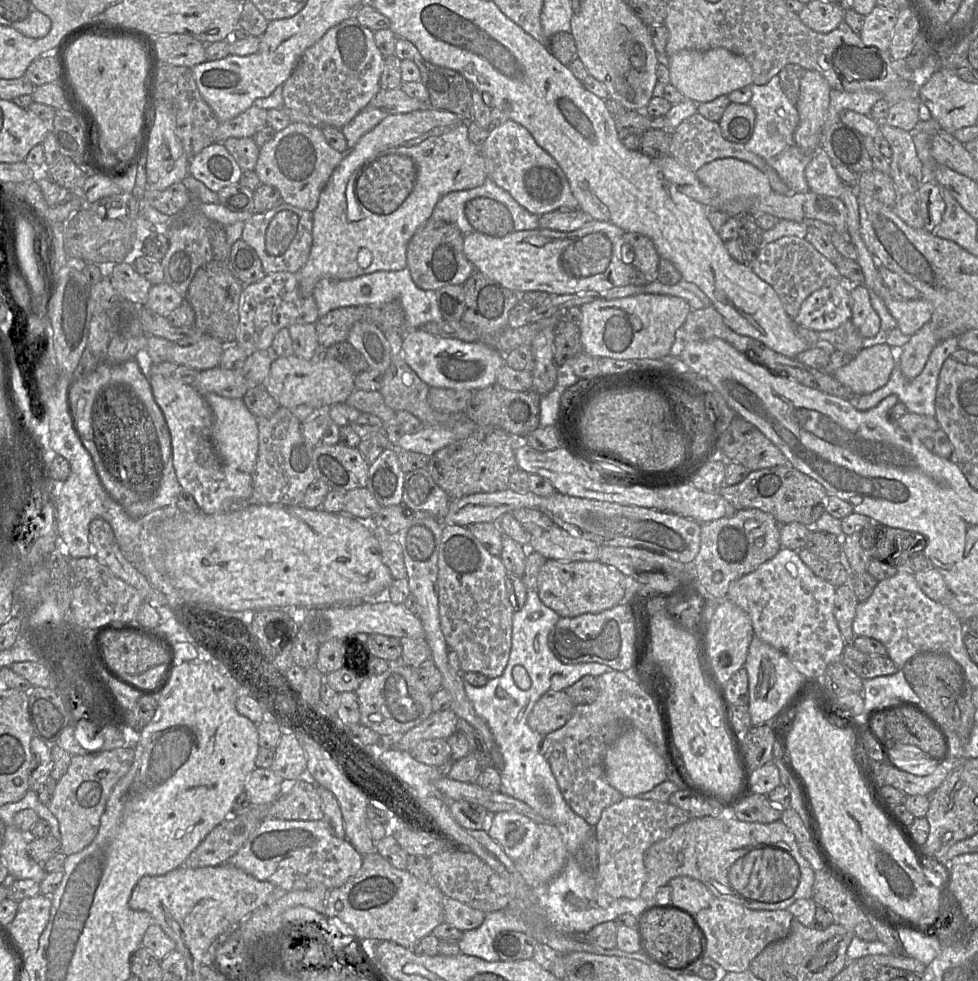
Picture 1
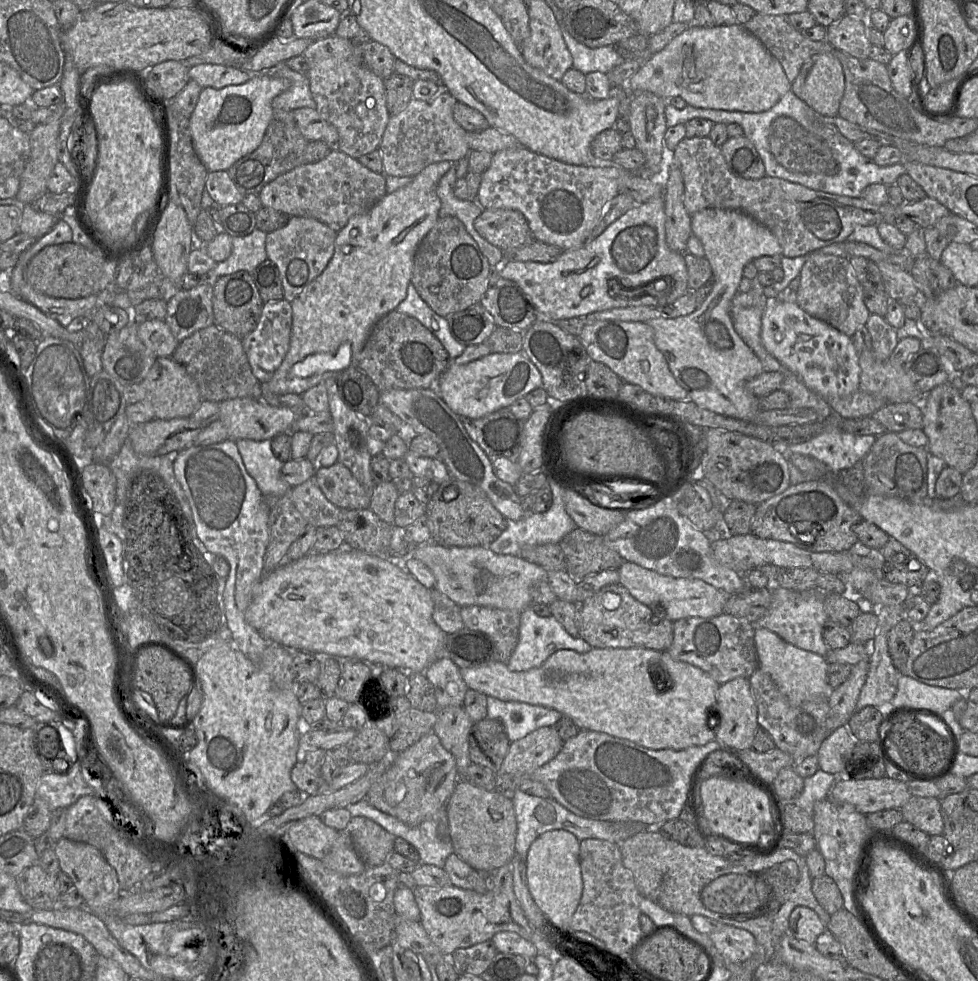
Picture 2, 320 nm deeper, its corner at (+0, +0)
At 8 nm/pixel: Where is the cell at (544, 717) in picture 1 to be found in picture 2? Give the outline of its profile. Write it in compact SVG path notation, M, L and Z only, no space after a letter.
M554 726L541 727L510 743L500 775L529 775L545 765L562 748L563 740Z

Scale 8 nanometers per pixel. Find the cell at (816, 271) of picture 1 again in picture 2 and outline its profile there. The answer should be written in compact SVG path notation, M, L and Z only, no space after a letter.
M870 314L866 327L872 338L875 358L879 361L888 360L899 342L897 329L877 314Z

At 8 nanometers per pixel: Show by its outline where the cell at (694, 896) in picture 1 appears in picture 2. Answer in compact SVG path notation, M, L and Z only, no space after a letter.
M719 925L709 938L724 960L731 963L742 963L757 951L756 940L750 932L730 925Z

